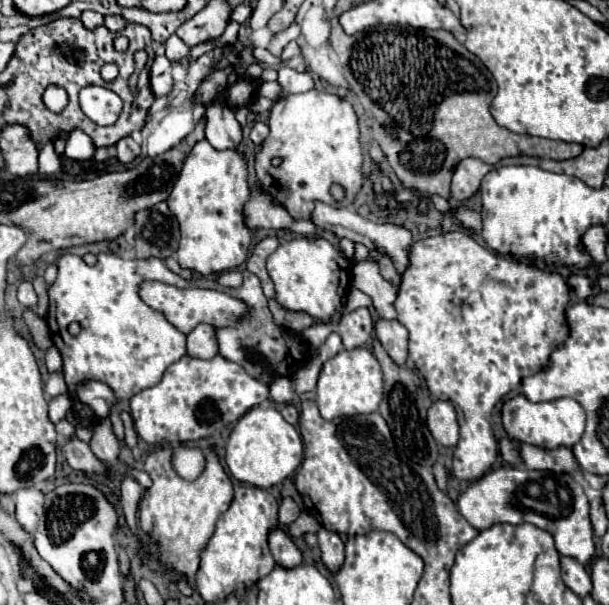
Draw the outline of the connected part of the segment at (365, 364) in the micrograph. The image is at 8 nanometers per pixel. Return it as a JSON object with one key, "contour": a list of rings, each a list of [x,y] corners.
{"contour":[[[365,347],[359,349],[343,349],[335,357],[331,357],[317,379],[315,389],[315,403],[323,419],[331,421],[335,417],[351,417],[361,413],[375,413],[379,409],[379,401],[383,397],[383,377],[379,363],[375,361],[373,353]]]}

